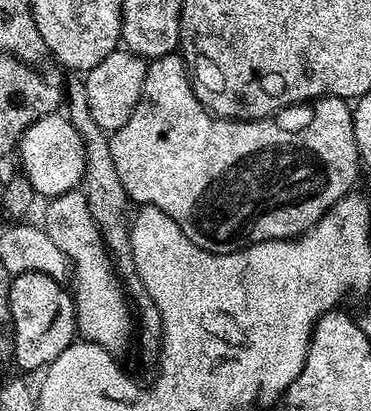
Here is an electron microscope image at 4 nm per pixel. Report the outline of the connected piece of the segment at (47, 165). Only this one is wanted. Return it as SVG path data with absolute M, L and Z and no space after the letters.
M67 115L43 116L25 129L18 141L18 164L37 197L51 198L79 189L84 179L84 147Z

